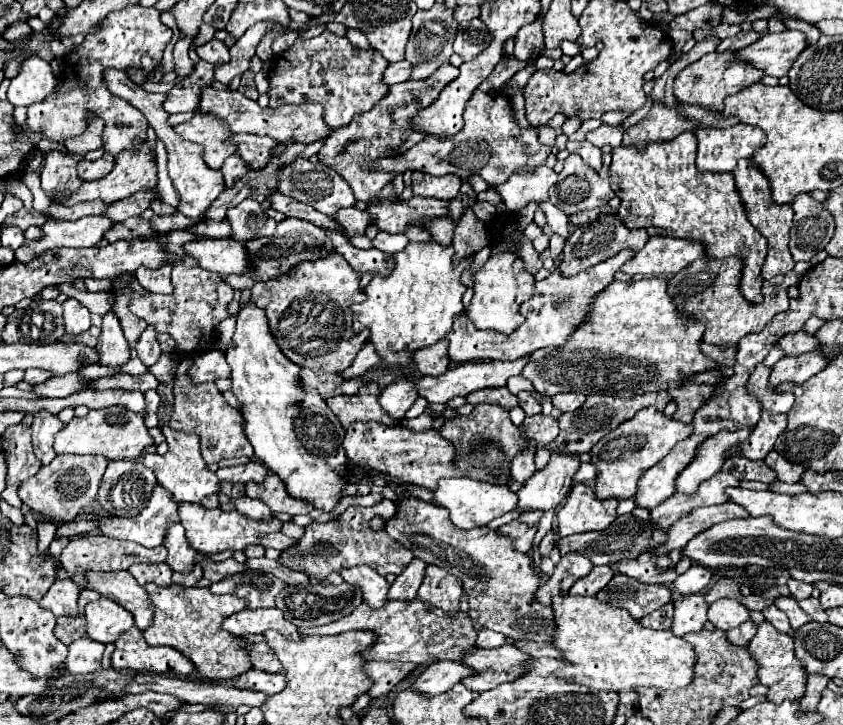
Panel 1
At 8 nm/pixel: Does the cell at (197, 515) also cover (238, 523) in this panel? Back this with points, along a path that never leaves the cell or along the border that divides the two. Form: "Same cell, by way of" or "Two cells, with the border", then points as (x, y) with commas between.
Same cell, by way of (211, 536), (236, 529)

